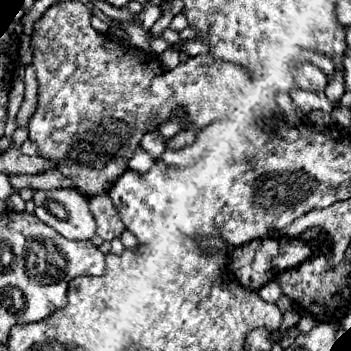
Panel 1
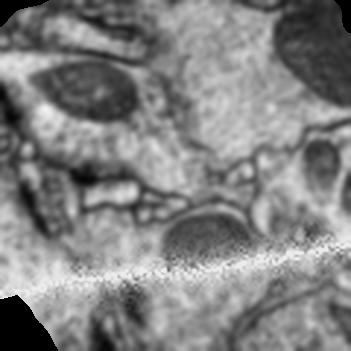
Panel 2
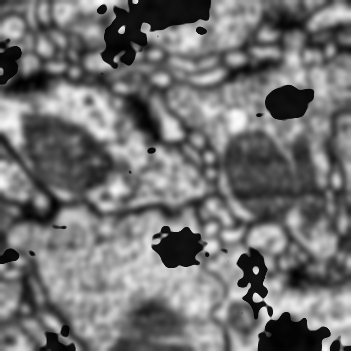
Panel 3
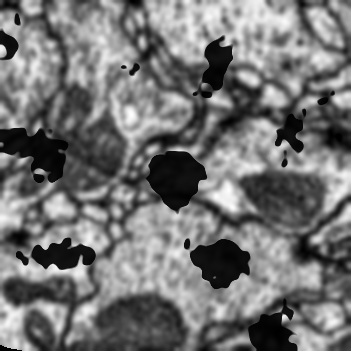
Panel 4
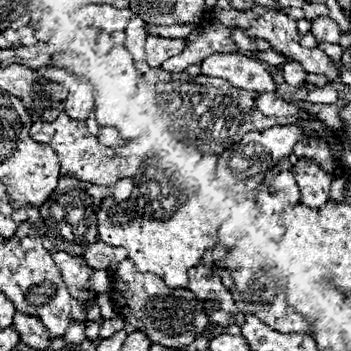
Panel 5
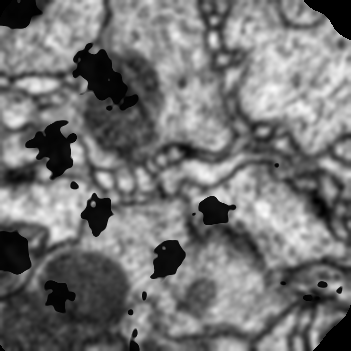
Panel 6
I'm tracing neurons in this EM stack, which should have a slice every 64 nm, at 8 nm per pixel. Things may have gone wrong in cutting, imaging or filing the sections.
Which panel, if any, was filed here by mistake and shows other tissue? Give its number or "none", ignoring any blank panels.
5

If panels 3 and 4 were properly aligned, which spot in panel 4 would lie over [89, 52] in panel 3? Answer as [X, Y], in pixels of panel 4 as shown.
[293, 90]

